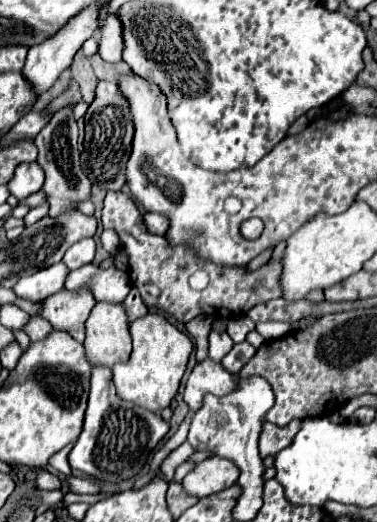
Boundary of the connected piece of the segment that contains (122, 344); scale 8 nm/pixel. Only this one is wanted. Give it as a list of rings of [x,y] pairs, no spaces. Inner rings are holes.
[[[96,302],[86,320],[84,348],[90,364],[126,362],[132,352],[132,336],[122,302]]]

